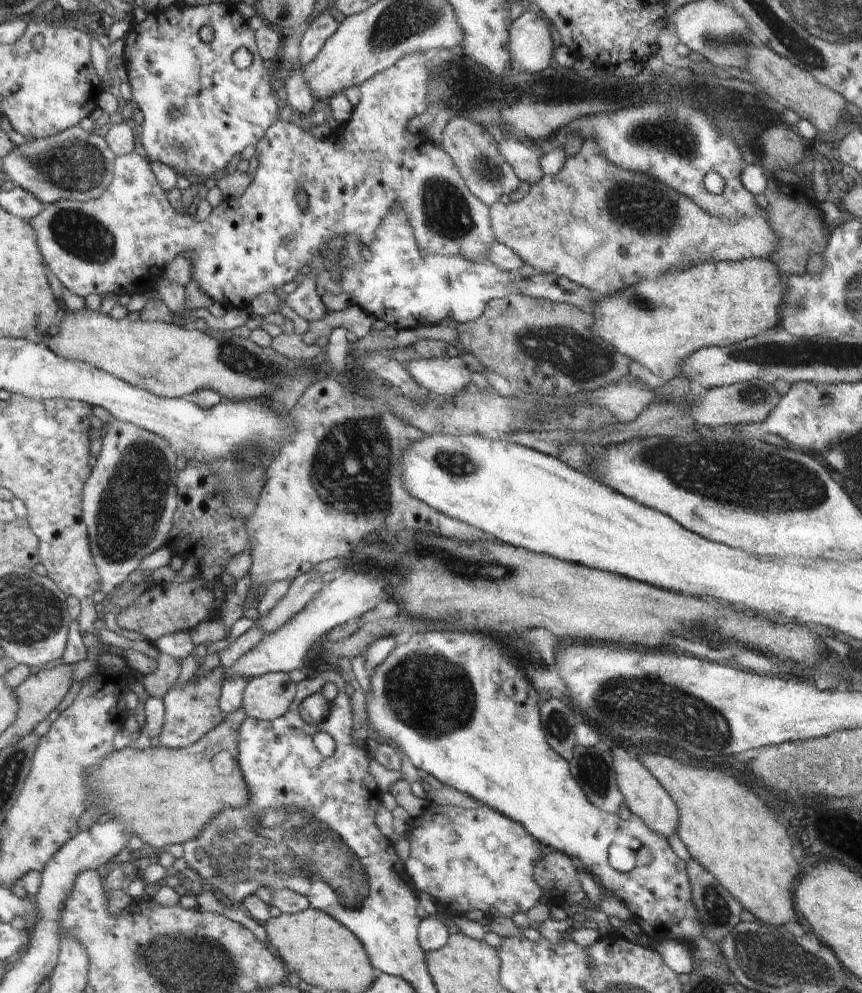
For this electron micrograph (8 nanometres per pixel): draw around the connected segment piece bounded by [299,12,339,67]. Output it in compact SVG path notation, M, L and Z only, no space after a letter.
M329 12L316 16L300 40L299 66L308 66L318 54L322 53L323 47L331 39L332 34L336 33L338 26Z

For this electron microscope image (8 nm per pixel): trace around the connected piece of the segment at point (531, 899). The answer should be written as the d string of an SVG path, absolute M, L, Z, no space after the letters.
M431 802L420 816L412 817L404 839L409 846L406 862L412 882L416 882L421 893L430 894L452 919L466 916L473 910L481 910L489 921L498 917L512 919L515 913L527 913L542 899L542 889L536 881L537 864L542 854L541 843L524 826L490 806L480 805L466 810L460 806Z

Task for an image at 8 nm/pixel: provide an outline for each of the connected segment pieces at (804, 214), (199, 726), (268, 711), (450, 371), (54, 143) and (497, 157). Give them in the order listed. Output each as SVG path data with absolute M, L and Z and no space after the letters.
M778 179L768 180L766 190L761 194L768 202L763 208L763 216L772 232L778 238L778 246L771 256L763 259L772 262L781 272L781 278L786 275L806 274L807 261L812 254L823 254L828 240L828 234L832 231L826 223L819 203L815 201L806 190L800 186L787 185Z
M222 666L202 674L200 678L192 678L187 682L178 682L170 692L166 692L163 704L165 707L165 718L160 732L159 742L162 747L170 749L182 749L195 744L204 734L213 730L221 724L226 714L220 712L218 700L224 681L224 670Z
M267 673L248 680L242 692L242 710L259 720L281 718L295 701L296 684L288 673Z
M460 356L419 358L403 365L420 387L436 395L456 396L471 384L470 370Z
M74 126L54 136L27 139L2 158L2 166L6 178L34 194L43 204L63 199L90 201L98 198L112 182L114 158L104 138Z
M460 117L451 118L444 127L442 148L444 154L450 156L452 166L458 168L466 188L472 196L490 206L501 198L503 194L510 195L517 190L520 180L514 170L508 165L504 156L498 150L498 138L482 125L470 119Z

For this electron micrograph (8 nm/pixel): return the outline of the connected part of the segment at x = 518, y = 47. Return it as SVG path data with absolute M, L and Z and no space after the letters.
M539 9L525 10L510 24L508 54L510 64L528 73L549 68L554 55L551 31L544 14Z

